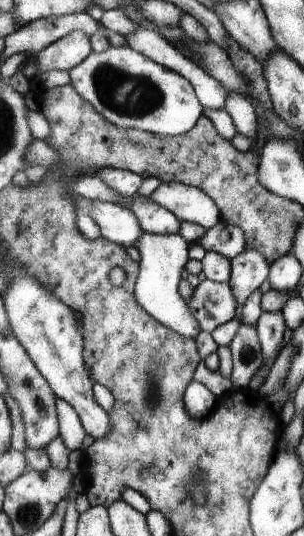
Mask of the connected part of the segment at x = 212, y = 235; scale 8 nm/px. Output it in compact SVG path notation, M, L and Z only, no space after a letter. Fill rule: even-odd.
M219 222L215 224L211 230L207 230L201 238L199 244L207 250L207 252L217 252L223 254L225 258L235 258L237 254L241 254L247 246L245 246L245 232L239 226L227 224L227 222Z

